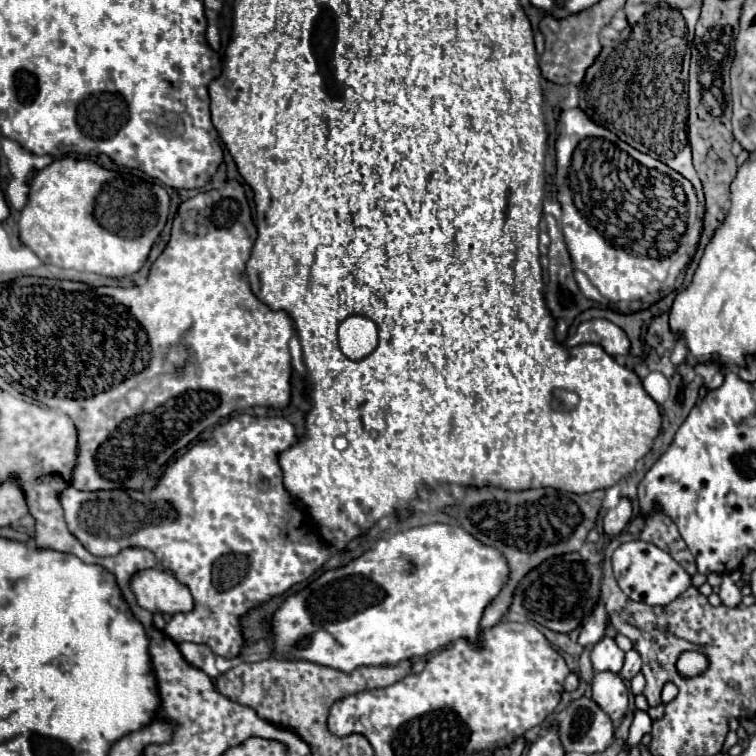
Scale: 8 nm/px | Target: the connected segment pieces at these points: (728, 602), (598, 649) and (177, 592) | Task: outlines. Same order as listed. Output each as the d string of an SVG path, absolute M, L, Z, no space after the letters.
M733 571L733 573L723 575L719 597L721 597L721 603L725 607L737 607L741 603L741 591L737 587L737 581L739 579L741 579L741 573L739 571Z
M601 637L591 647L591 663L595 671L613 671L619 673L623 667L625 653L617 647L613 637Z
M149 569L133 577L131 589L137 603L151 613L187 613L193 609L193 597L187 585L179 583L171 573Z

